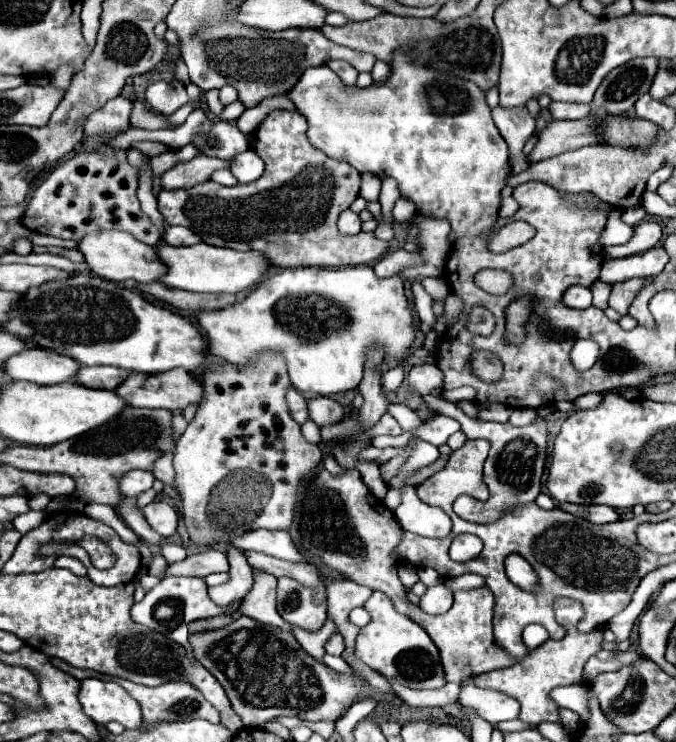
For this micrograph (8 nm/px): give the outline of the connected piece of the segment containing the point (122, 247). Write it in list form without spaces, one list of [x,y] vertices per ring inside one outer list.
[[[103,231],[103,233],[89,233],[79,249],[85,255],[85,261],[89,263],[89,269],[107,279],[107,281],[125,281],[125,279],[135,279],[137,283],[153,283],[161,277],[163,271],[163,261],[159,261],[159,255],[155,253],[155,247],[145,245],[131,237],[131,233],[125,231]]]

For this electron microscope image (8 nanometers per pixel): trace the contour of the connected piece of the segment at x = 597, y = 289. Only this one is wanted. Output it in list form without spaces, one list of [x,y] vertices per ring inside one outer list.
[[[595,281],[591,285],[591,291],[593,291],[593,305],[599,307],[599,309],[607,309],[607,299],[609,299],[611,285],[603,283],[603,281]]]

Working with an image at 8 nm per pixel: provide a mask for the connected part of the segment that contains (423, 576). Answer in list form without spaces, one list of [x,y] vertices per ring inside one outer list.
[[[417,569],[419,573],[419,581],[425,585],[425,587],[431,587],[431,585],[437,585],[441,581],[439,573],[435,569]]]

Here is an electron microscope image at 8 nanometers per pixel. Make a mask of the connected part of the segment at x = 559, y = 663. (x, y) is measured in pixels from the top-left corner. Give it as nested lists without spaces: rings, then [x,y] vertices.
[[[601,629],[593,631],[593,633],[585,633],[585,635],[579,633],[579,631],[569,631],[559,641],[547,639],[543,645],[535,647],[533,651],[529,651],[525,655],[525,659],[521,663],[515,663],[513,667],[495,669],[495,671],[489,671],[489,673],[467,677],[463,681],[480,688],[495,689],[495,691],[501,691],[505,695],[515,697],[521,703],[521,715],[519,715],[521,721],[527,721],[531,725],[539,725],[543,721],[555,721],[555,723],[559,723],[561,721],[559,707],[549,697],[549,693],[555,687],[561,687],[561,685],[579,683],[587,659],[591,655],[599,653],[601,649],[603,649],[603,631]]]

